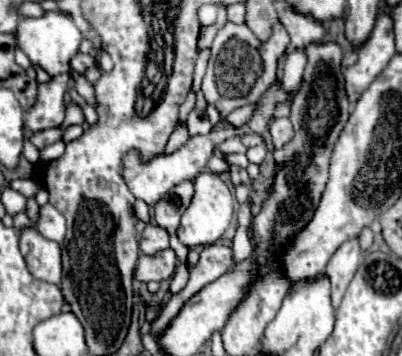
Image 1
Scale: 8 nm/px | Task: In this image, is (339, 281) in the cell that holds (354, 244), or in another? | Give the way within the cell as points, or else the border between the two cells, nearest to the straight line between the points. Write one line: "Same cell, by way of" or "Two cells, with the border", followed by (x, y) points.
Same cell, by way of (352, 259)

